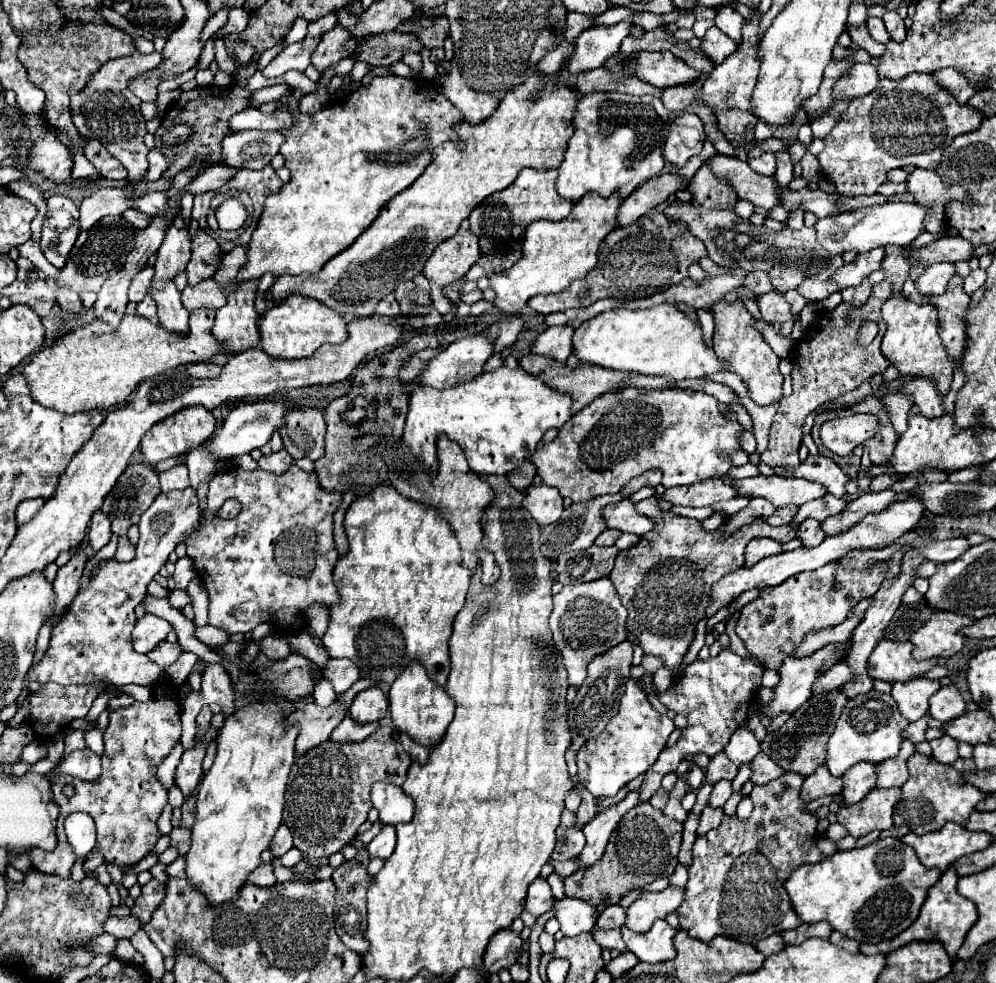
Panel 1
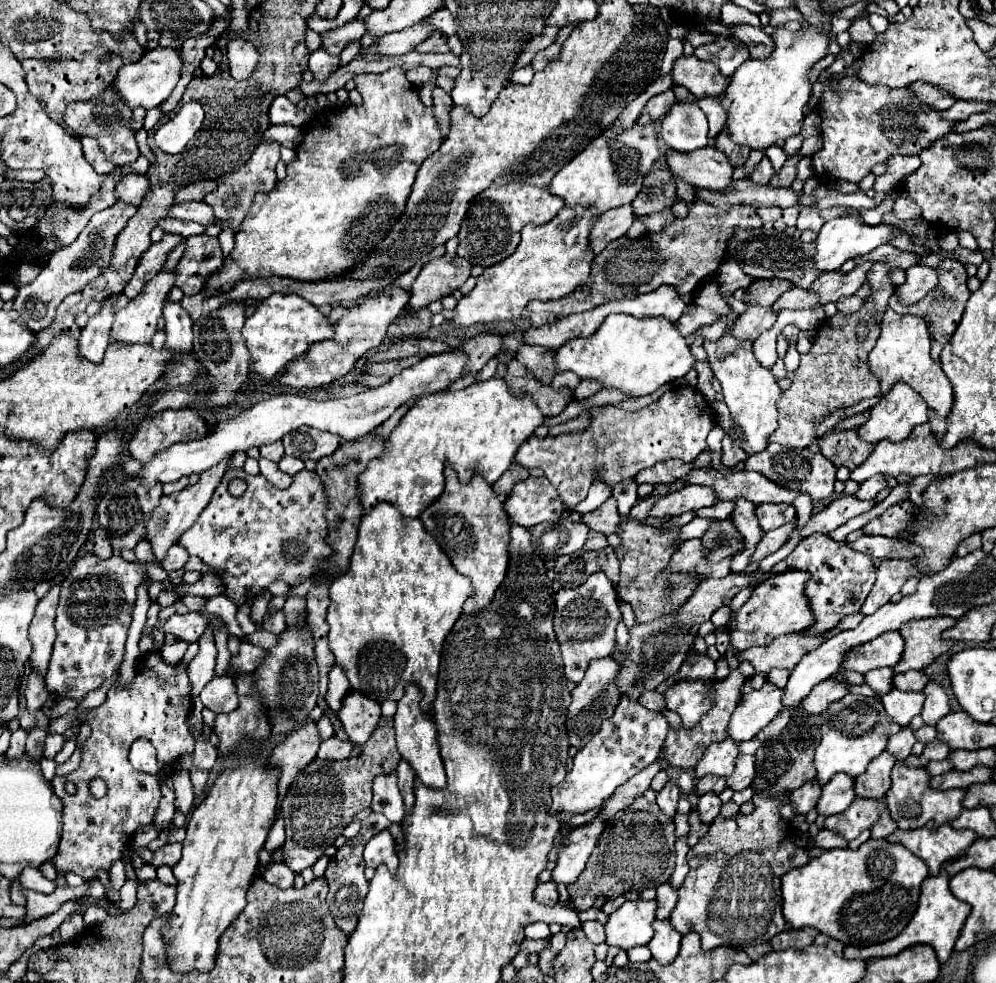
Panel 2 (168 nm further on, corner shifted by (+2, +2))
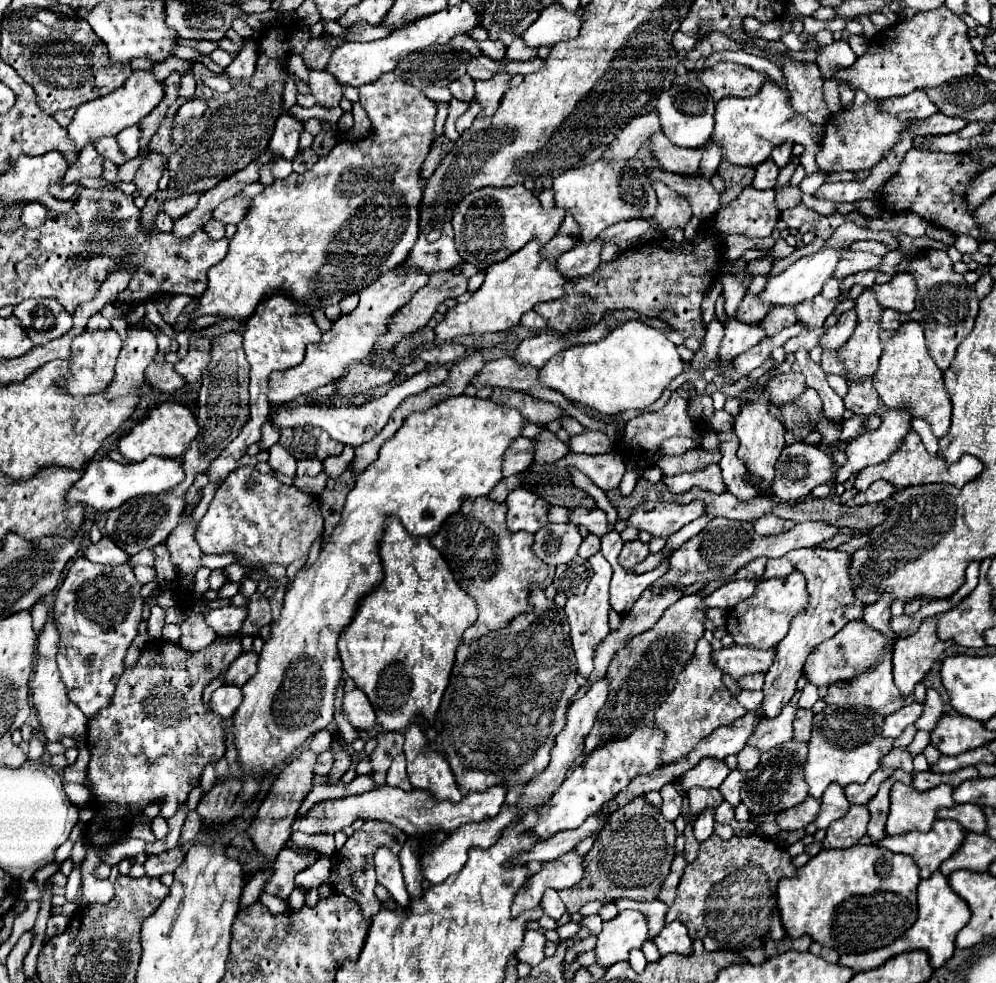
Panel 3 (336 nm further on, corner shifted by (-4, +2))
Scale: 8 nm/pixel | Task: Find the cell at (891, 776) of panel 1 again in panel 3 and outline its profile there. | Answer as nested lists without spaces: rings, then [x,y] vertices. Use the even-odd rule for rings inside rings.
[[[880,767],[880,769],[876,769],[876,773],[872,773],[872,777],[870,777],[864,785],[860,785],[860,783],[848,785],[848,787],[844,789],[848,801],[850,801],[850,803],[858,803],[858,805],[866,805],[866,803],[878,793],[882,781],[886,781],[892,773],[894,773],[892,769]]]

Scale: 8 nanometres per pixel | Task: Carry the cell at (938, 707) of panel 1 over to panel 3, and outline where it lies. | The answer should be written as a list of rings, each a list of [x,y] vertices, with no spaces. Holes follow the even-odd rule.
[[[926,689],[926,701],[924,701],[924,713],[922,717],[916,721],[916,729],[922,731],[932,731],[936,729],[938,719],[944,715],[944,705],[942,705],[942,697],[938,695],[936,689]]]

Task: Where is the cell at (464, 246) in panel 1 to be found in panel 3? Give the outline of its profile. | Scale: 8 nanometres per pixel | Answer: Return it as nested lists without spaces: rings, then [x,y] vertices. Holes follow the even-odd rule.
[[[452,269],[432,273],[430,279],[428,279],[428,285],[422,287],[422,289],[410,299],[408,305],[404,305],[402,309],[396,311],[396,315],[392,317],[392,323],[388,325],[388,333],[384,333],[384,337],[380,337],[380,341],[376,343],[374,355],[380,357],[384,351],[390,351],[404,335],[408,335],[408,333],[412,333],[412,331],[418,331],[418,329],[422,329],[422,327],[426,327],[428,321],[432,319],[432,315],[436,313],[436,307],[438,307],[440,303],[444,303],[446,299],[456,299],[458,295],[466,293],[466,285],[468,285],[468,277],[466,277],[464,273],[454,273]]]

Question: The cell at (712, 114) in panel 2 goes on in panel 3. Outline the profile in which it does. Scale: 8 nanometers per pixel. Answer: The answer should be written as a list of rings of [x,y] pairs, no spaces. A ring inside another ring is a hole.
[[[710,141],[710,145],[704,147],[704,157],[700,161],[700,175],[702,177],[712,177],[720,165],[720,145],[716,145],[716,141]]]

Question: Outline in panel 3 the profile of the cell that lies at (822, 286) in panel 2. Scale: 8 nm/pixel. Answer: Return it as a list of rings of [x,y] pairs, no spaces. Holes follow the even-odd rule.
[[[840,293],[840,297],[838,299],[832,299],[832,301],[830,299],[824,299],[822,295],[816,295],[808,305],[806,305],[806,301],[800,303],[800,305],[796,305],[798,321],[806,323],[808,327],[822,327],[824,321],[826,321],[826,317],[836,309],[836,305],[840,301],[846,299],[846,295],[848,293]]]

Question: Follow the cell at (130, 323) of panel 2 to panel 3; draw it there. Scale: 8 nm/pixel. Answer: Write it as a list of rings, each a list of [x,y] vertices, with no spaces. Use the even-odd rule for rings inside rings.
[[[128,325],[126,341],[116,361],[116,377],[106,389],[108,397],[118,397],[122,393],[126,395],[132,387],[138,387],[144,381],[144,371],[156,353],[156,333],[148,327]]]

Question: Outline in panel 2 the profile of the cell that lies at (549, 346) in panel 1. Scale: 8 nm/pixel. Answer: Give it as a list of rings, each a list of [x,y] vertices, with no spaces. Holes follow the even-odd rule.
[[[522,345],[516,351],[516,361],[520,361],[536,381],[542,385],[550,385],[554,377],[554,351],[534,345]]]

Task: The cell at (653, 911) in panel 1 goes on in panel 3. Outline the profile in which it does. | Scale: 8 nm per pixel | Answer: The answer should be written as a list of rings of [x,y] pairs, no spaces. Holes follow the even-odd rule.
[[[622,911],[618,913],[614,919],[604,921],[604,929],[598,935],[598,943],[594,947],[596,955],[598,955],[598,965],[602,967],[610,967],[618,961],[628,961],[628,953],[632,949],[640,949],[642,943],[648,941],[648,921],[640,911]]]

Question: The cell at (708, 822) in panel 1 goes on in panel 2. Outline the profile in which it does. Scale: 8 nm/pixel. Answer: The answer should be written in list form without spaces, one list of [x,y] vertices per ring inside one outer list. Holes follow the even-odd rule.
[[[692,811],[692,813],[690,813],[688,823],[690,823],[690,831],[688,831],[688,845],[690,845],[690,847],[694,847],[694,843],[704,835],[704,831],[706,831],[706,827],[708,827],[708,825],[704,825],[704,823],[698,819],[698,811]]]

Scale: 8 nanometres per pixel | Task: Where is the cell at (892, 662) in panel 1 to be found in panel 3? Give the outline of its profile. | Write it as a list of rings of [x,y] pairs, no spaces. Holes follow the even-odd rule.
[[[848,621],[834,637],[828,641],[820,643],[806,659],[804,665],[804,675],[808,677],[810,683],[822,687],[822,685],[832,685],[840,679],[852,679],[870,667],[876,667],[878,661],[882,661],[884,653],[888,653],[888,637],[884,637],[880,631],[872,629],[870,625],[864,625],[864,621]]]

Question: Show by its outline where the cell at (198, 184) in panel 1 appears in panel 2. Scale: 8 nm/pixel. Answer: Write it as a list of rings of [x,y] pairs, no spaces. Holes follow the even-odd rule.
[[[198,181],[194,185],[186,185],[174,195],[174,203],[188,203],[188,201],[202,201],[210,191],[216,189],[216,181]]]

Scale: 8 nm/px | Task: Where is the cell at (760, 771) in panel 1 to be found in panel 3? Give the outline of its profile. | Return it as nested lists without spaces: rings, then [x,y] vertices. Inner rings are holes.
[[[732,769],[730,775],[724,779],[724,783],[718,787],[728,803],[732,803],[732,805],[738,805],[740,803],[740,789],[744,785],[744,777],[746,777],[744,771]]]

